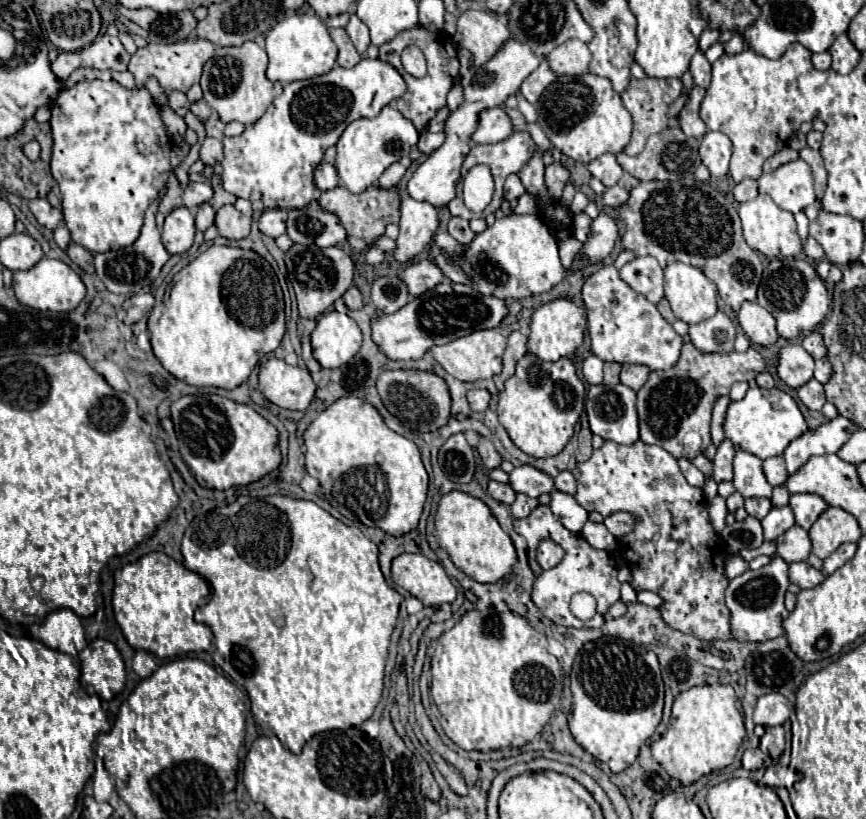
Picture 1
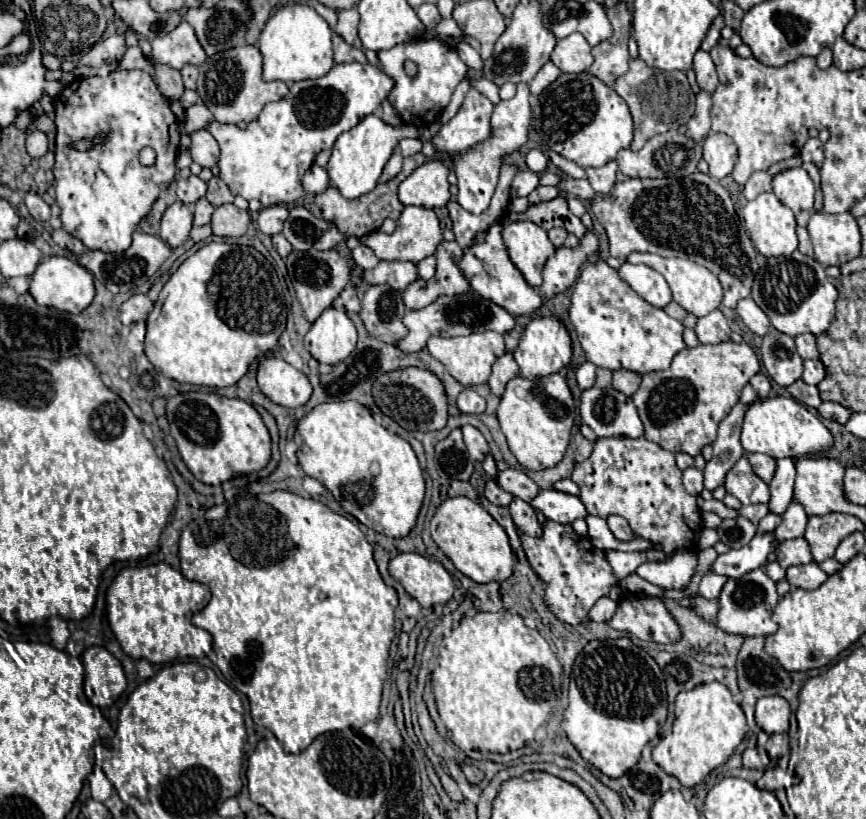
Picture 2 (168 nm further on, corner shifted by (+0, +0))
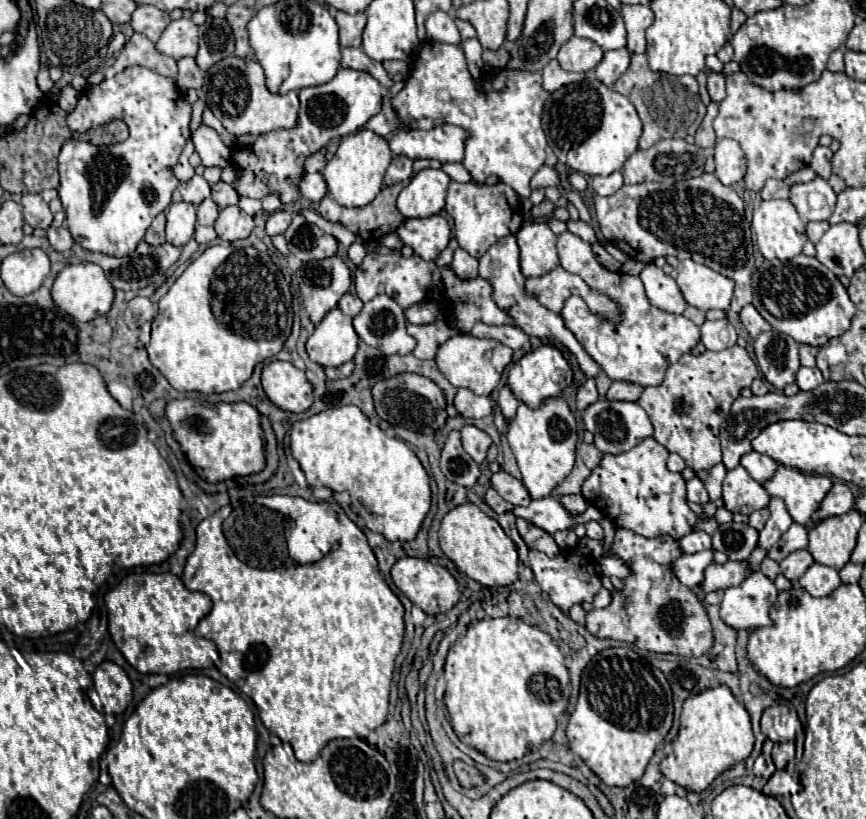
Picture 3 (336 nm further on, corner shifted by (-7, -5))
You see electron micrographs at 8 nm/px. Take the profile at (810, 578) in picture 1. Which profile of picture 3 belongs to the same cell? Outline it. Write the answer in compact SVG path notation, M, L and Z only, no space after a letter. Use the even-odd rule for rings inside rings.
M814 563L800 579L798 585L802 589L806 589L810 595L814 597L824 597L828 593L832 593L842 581L838 581L838 571L828 567L828 565L820 565Z

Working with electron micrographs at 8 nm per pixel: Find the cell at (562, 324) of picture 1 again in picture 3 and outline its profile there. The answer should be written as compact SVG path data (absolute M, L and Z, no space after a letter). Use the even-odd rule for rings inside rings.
M540 345L532 349L518 363L514 363L508 373L508 387L512 389L518 401L526 403L532 409L536 409L542 399L560 395L562 389L568 387L570 383L572 383L572 365L566 353L554 345Z

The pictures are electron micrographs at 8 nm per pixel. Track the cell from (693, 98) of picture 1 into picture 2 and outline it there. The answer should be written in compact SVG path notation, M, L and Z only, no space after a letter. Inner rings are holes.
M699 92L697 94L697 108L693 118L687 122L687 136L691 140L701 142L709 130L711 130L711 116L709 116L709 108L711 108L711 94L709 92Z

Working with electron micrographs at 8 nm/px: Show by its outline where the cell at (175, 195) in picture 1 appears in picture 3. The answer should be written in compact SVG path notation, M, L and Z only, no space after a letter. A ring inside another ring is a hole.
M164 213L156 215L154 221L152 221L152 225L146 231L144 241L150 243L150 245L162 245L162 243L166 243L166 239L164 239L164 225L166 225L166 215Z

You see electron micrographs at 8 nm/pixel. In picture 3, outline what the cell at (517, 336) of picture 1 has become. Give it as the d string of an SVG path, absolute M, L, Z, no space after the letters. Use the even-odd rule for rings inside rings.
M504 385L504 387L500 389L500 393L498 393L498 405L500 405L500 409L502 409L506 421L512 421L512 417L516 415L518 399L516 399L516 395L510 391L508 385Z

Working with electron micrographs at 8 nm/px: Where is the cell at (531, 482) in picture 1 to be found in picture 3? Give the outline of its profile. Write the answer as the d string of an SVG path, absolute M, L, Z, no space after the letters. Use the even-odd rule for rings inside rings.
M500 471L500 473L494 473L492 475L492 487L512 505L522 505L522 507L528 507L532 497L528 493L528 489L524 487L524 483L512 475L508 475L506 471Z

